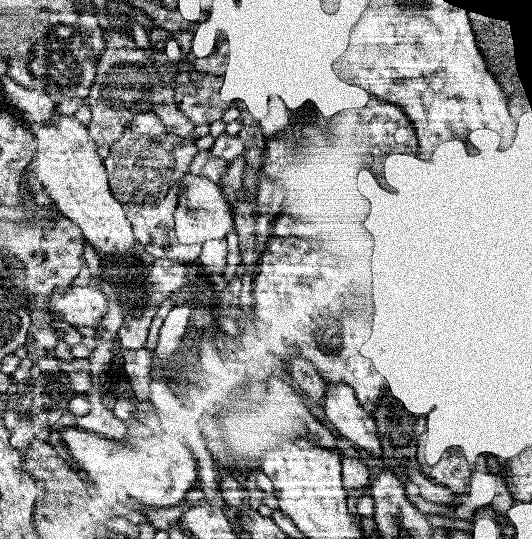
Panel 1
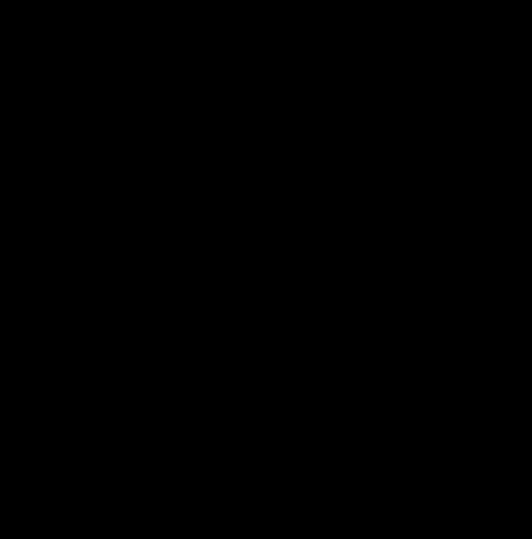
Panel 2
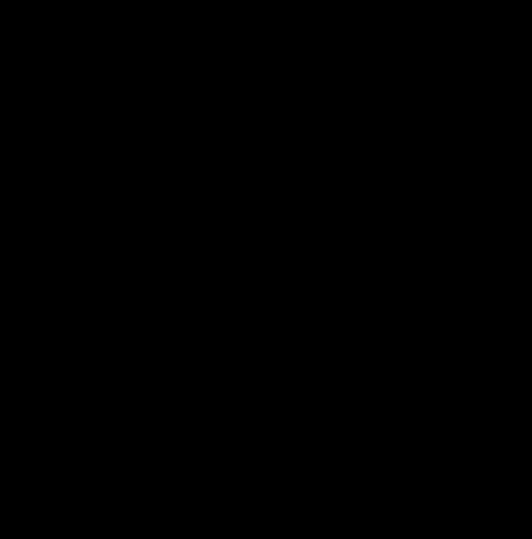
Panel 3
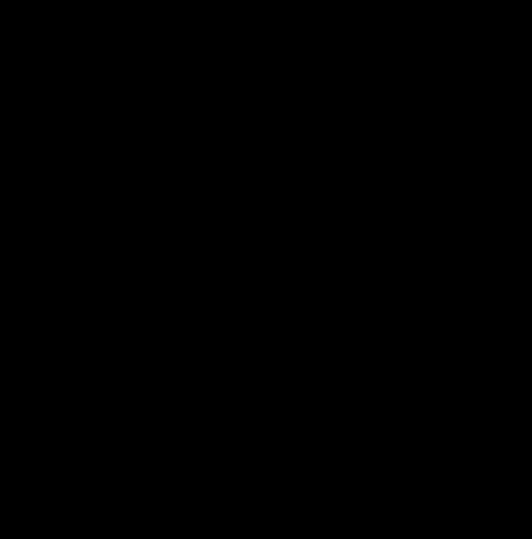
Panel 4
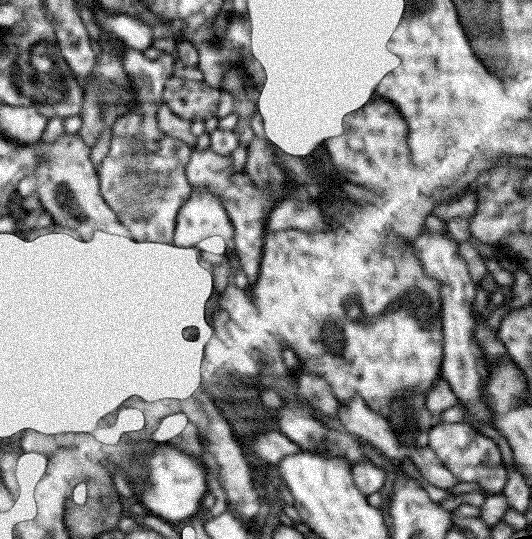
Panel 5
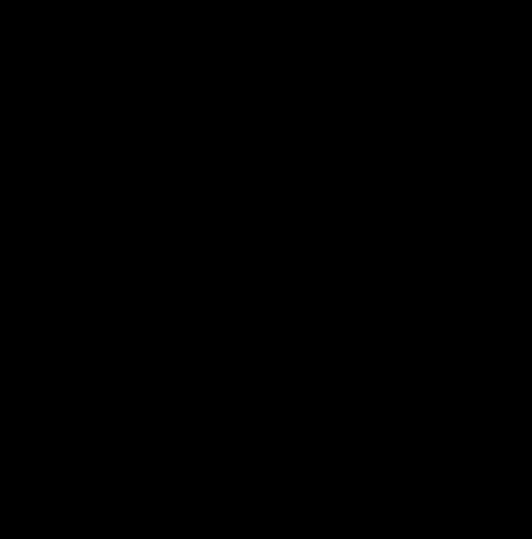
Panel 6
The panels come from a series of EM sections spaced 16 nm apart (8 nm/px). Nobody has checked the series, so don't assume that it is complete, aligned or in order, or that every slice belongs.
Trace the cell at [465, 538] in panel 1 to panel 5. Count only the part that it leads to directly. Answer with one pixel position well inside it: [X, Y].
[481, 530]

